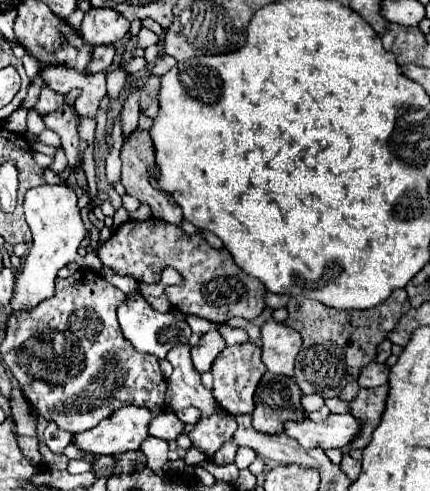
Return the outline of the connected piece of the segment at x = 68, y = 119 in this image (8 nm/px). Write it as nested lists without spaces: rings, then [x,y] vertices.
[[[61,105],[59,109],[55,109],[53,113],[41,115],[43,123],[47,129],[55,131],[61,141],[63,141],[63,151],[69,159],[69,167],[73,167],[79,161],[79,153],[77,153],[77,145],[79,145],[79,133],[77,133],[77,119],[75,113],[71,111],[71,107]]]

